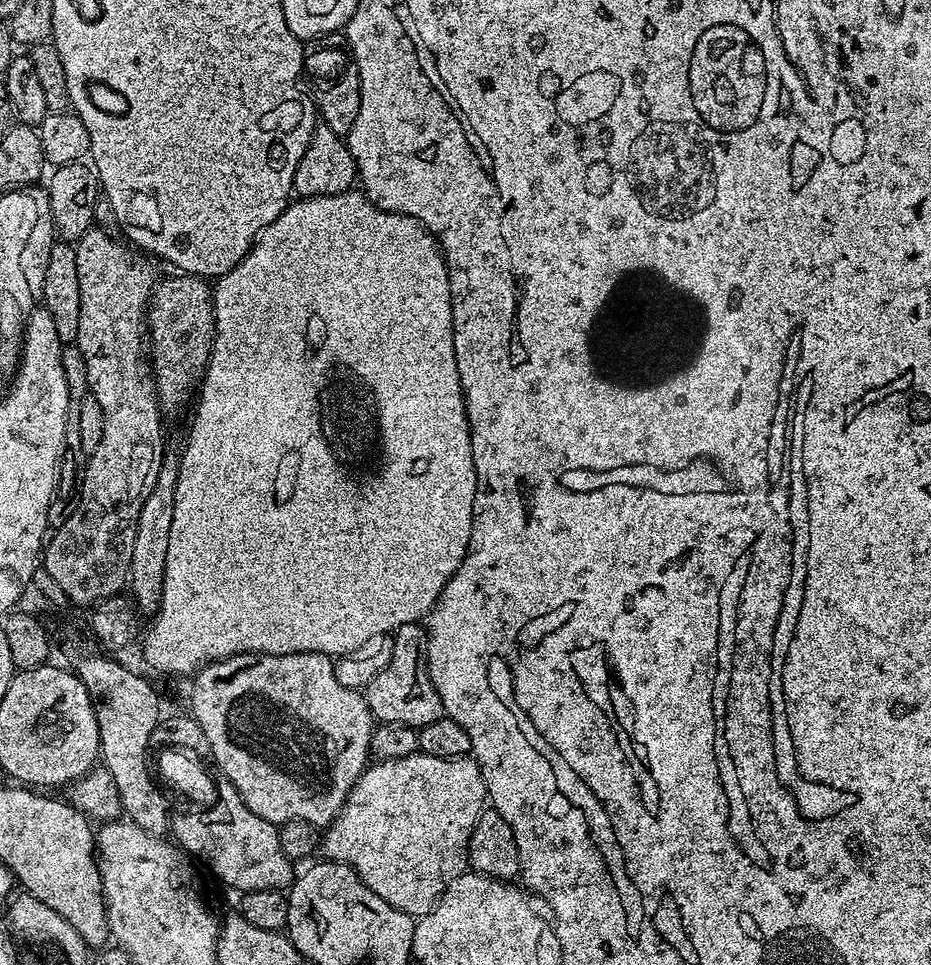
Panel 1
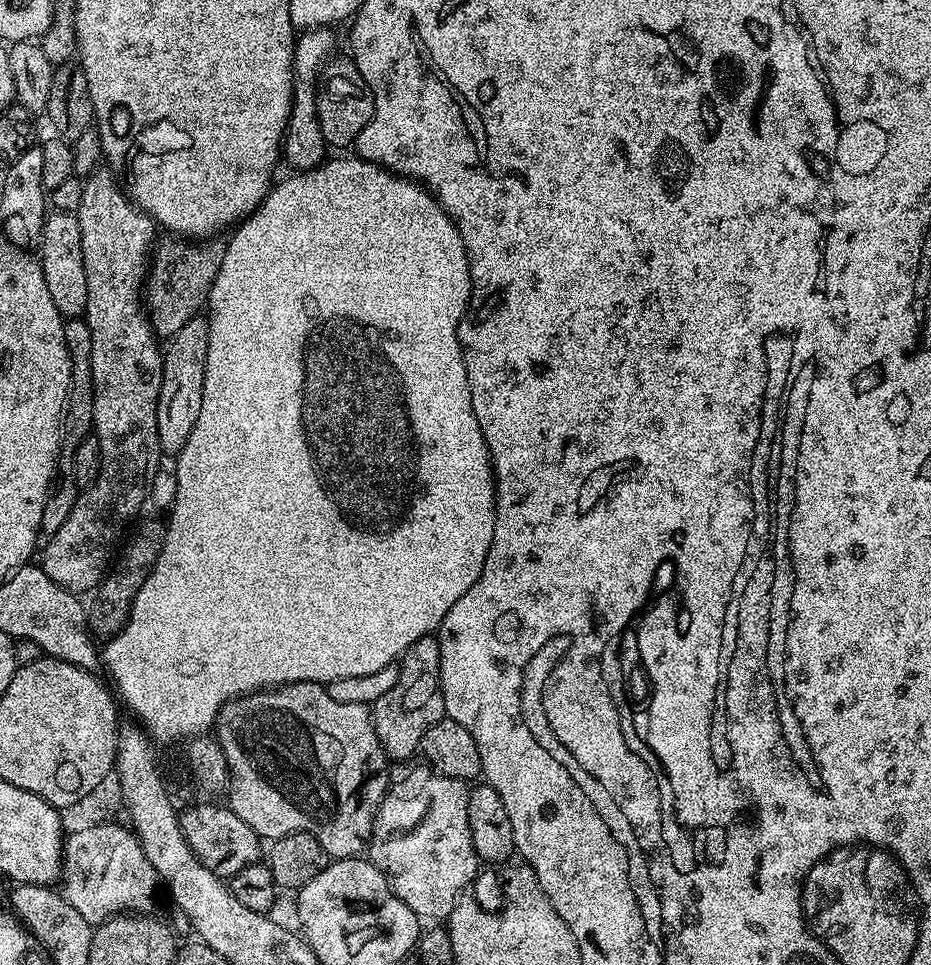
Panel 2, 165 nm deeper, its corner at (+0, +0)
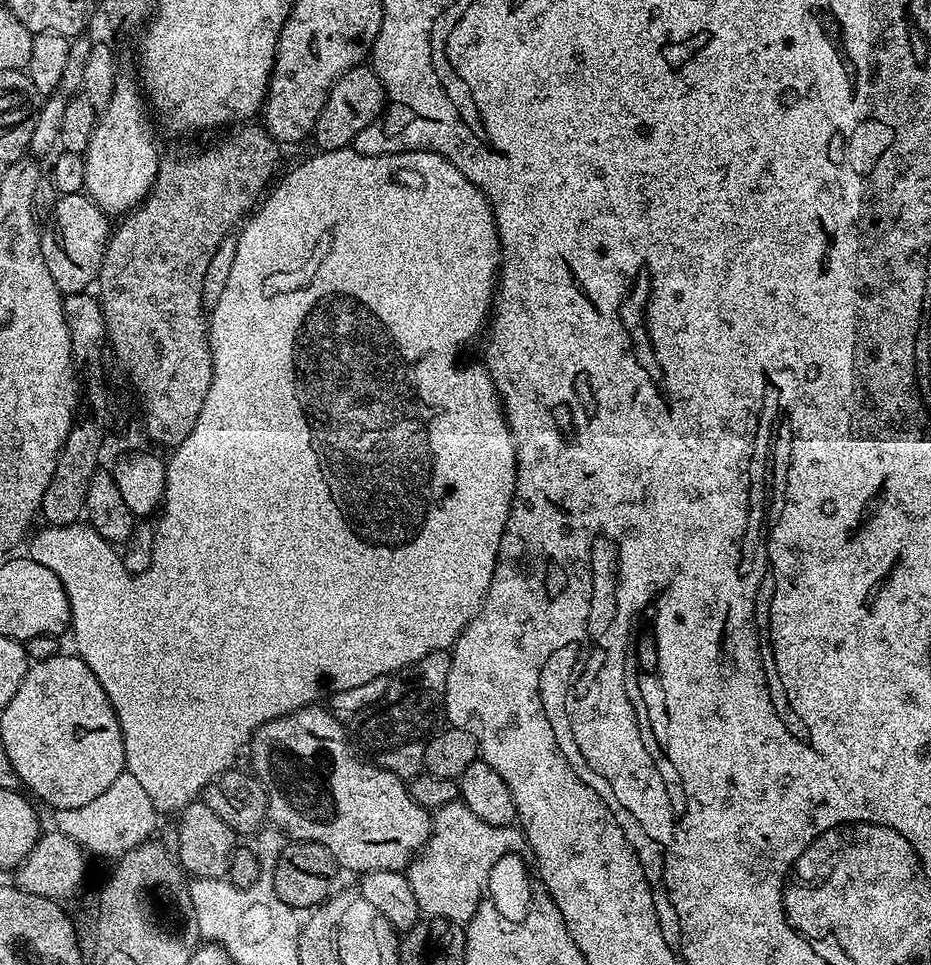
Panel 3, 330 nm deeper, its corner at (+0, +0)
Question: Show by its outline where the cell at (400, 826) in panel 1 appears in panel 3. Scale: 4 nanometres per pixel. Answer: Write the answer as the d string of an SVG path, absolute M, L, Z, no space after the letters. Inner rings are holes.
M457 798L446 806L435 809L434 831L424 851L408 865L406 875L410 882L410 890L414 890L414 898L418 902L421 913L428 918L446 919L451 924L467 925L478 910L481 900L485 899L490 870L503 855L512 853L524 854L529 851L528 841L524 839L519 827L490 826L470 810L464 801Z

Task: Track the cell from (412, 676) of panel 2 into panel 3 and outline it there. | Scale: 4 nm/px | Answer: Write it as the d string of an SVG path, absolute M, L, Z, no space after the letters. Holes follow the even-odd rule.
M451 651L426 654L426 658L400 669L389 679L386 694L382 694L376 705L355 713L353 720L356 721L352 728L350 724L350 732L355 743L364 747L363 755L371 763L385 768L405 782L420 775L426 746L445 719L446 678L450 678L451 665Z

